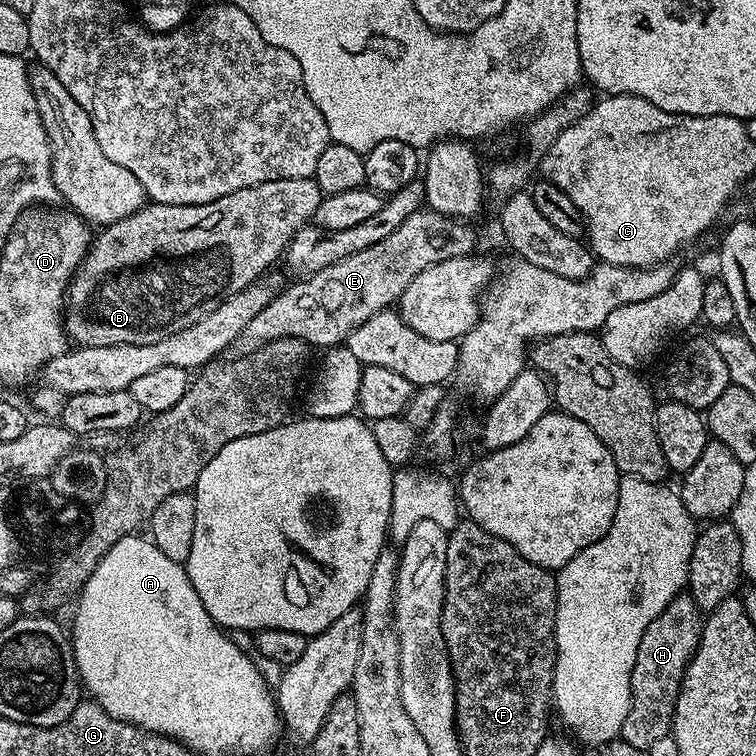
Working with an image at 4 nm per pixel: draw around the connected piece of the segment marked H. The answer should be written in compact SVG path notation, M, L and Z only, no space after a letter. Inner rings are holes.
M688 594L674 597L666 610L646 626L646 634L642 634L642 642L638 642L638 654L630 678L630 714L626 714L626 722L622 722L619 739L635 748L651 750L663 736L665 739L671 733L678 690L686 666L696 652L701 627L702 610Z

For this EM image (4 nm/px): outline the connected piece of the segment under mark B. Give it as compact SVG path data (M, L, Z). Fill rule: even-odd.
M278 178L274 182L262 182L258 186L250 186L242 190L234 190L234 194L226 194L226 198L218 198L214 202L205 204L158 204L145 203L134 214L122 218L118 222L107 225L104 232L95 237L92 247L89 248L79 268L68 281L68 294L64 297L62 315L64 330L68 333L69 341L73 345L85 348L86 346L106 346L107 344L149 344L162 342L162 338L170 338L170 334L178 334L178 330L186 330L194 326L194 322L202 322L206 314L218 310L222 302L226 302L234 294L238 294L251 284L257 283L260 276L276 259L285 255L288 244L304 227L311 225L316 218L316 211L322 202L324 193L321 192L315 179L306 178Z

